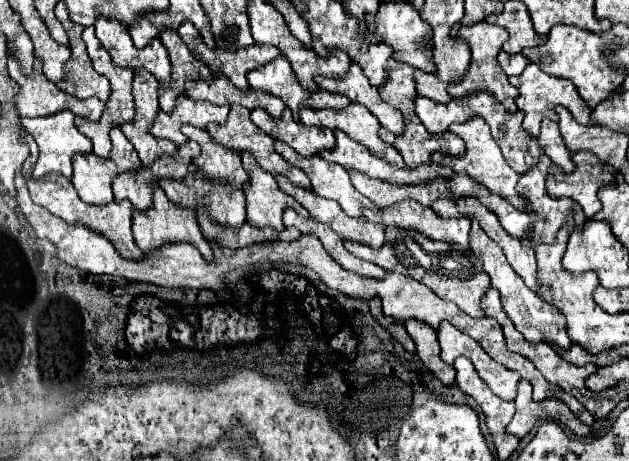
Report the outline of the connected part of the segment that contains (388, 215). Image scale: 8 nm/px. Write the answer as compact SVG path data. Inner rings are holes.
M399 201L399 203L391 205L391 207L379 209L379 213L375 213L373 209L363 209L363 217L369 219L369 221L375 221L375 223L381 223L381 225L397 225L397 227L403 227L403 229L417 229L417 231L425 233L427 237L431 237L431 239L453 241L453 243L459 243L463 247L469 245L467 233L471 229L471 221L467 217L461 217L461 219L443 219L431 207L419 205L417 201Z

